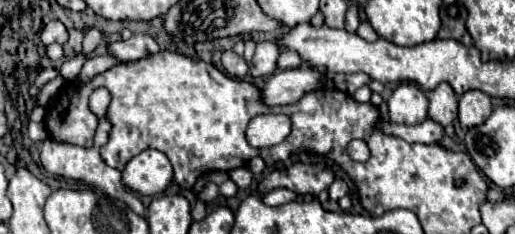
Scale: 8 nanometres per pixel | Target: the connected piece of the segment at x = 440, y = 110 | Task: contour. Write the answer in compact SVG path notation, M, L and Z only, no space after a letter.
M442 82L436 90L430 92L428 100L430 100L428 116L434 122L448 126L458 116L458 96L456 96L456 92L452 90L450 84Z

